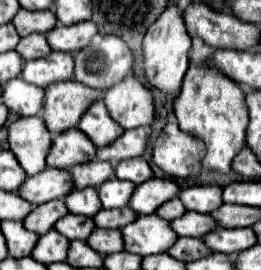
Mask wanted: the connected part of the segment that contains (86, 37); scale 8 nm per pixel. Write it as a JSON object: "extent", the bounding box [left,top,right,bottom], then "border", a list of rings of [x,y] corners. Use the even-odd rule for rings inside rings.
{"extent":[46,22,98,52],"border":[[[80,22],[72,26],[56,24],[54,30],[46,34],[50,46],[60,52],[80,52],[80,48],[86,48],[92,40],[92,36],[98,34],[98,26],[94,22]]]}

